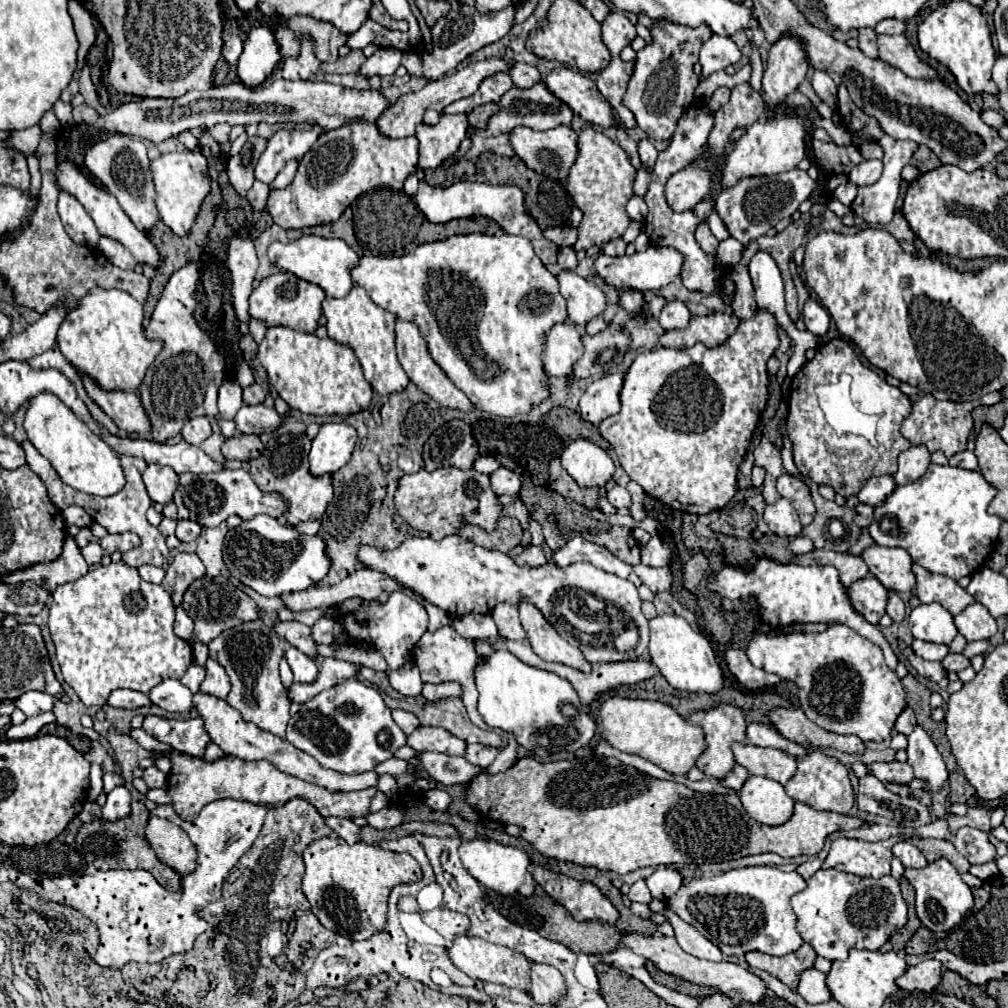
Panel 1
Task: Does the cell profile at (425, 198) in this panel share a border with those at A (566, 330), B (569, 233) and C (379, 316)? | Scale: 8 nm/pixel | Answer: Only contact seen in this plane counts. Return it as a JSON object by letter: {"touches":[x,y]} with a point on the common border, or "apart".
{"A":"apart","B":{"touches":[548,239]},"C":"apart"}

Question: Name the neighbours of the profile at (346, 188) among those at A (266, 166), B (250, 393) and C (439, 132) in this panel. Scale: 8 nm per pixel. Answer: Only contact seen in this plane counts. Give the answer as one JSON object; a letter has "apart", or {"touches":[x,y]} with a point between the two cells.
{"A":{"touches":[311,147]},"B":"apart","C":{"touches":[417,150]}}

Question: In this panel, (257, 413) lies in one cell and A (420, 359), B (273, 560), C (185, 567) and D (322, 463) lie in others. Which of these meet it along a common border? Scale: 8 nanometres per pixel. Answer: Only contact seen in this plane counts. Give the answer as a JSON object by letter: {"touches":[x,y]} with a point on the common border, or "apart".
{"A":"apart","B":"apart","C":"apart","D":"apart"}

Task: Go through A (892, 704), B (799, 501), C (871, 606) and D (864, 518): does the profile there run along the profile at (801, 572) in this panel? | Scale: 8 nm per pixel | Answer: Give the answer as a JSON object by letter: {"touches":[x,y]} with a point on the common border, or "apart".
{"A":{"touches":[866,639]},"B":"apart","C":{"touches":[858,610]},"D":"apart"}

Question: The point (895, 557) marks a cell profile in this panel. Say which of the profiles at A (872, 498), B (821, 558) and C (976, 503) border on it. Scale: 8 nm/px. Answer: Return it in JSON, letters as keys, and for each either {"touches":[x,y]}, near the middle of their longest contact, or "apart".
{"A":"apart","B":{"touches":[865,563]},"C":{"touches":[896,547]}}

